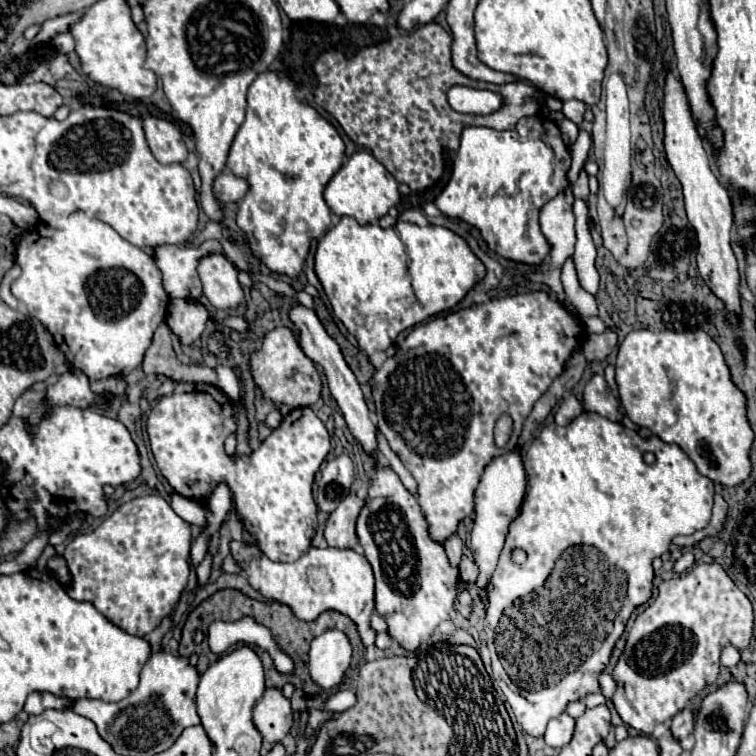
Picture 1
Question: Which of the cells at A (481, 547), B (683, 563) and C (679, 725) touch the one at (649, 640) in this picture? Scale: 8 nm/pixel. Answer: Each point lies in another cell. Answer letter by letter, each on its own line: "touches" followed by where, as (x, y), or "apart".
A: apart
B: touches (686, 570)
C: touches (677, 713)

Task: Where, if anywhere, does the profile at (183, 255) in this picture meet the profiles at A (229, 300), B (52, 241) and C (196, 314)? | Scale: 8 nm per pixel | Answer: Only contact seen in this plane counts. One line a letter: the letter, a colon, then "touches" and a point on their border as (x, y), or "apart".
A: touches (197, 265)
B: touches (161, 274)
C: touches (184, 298)

